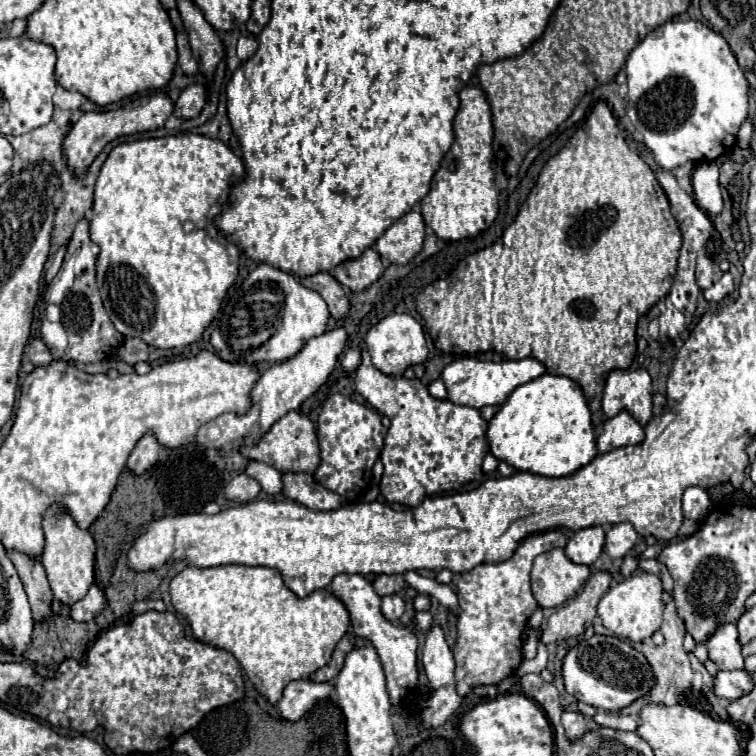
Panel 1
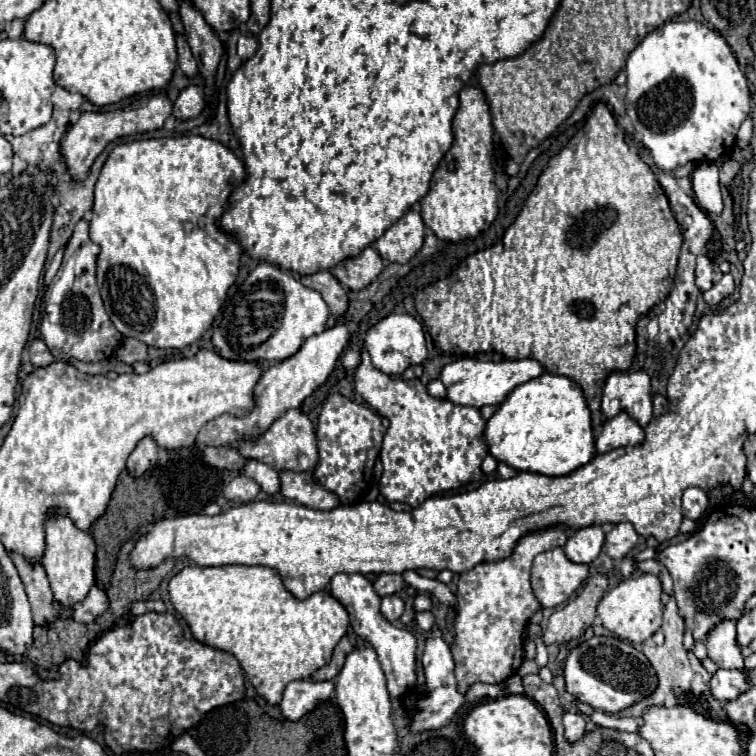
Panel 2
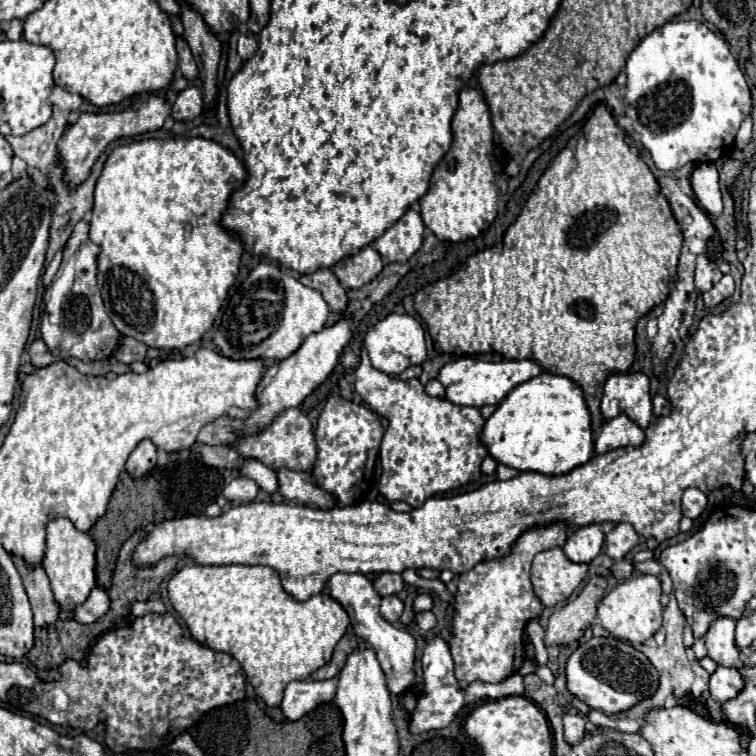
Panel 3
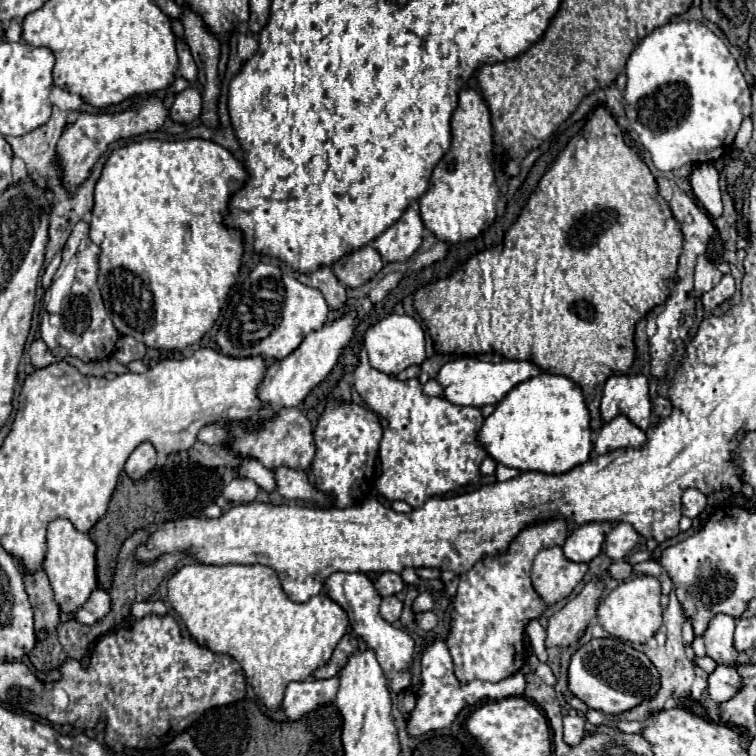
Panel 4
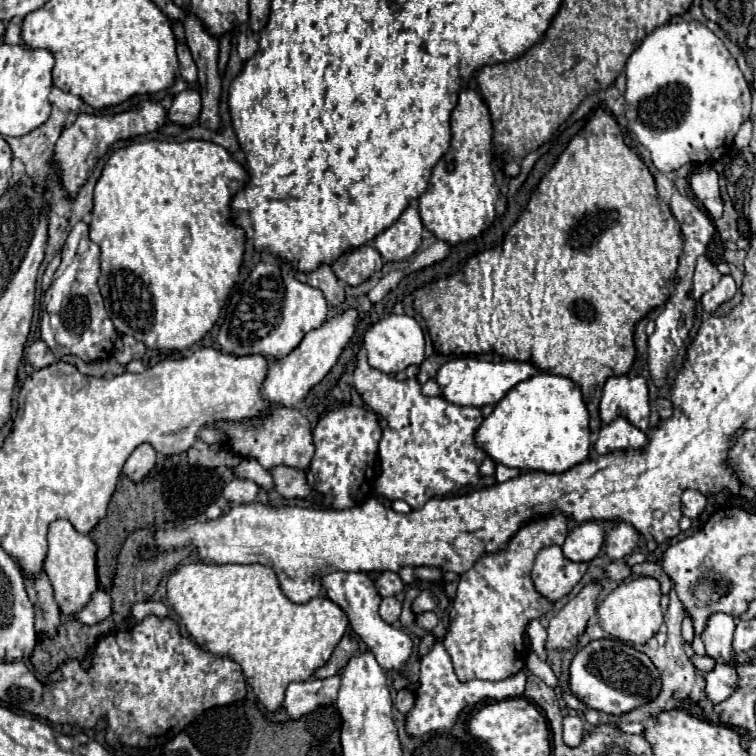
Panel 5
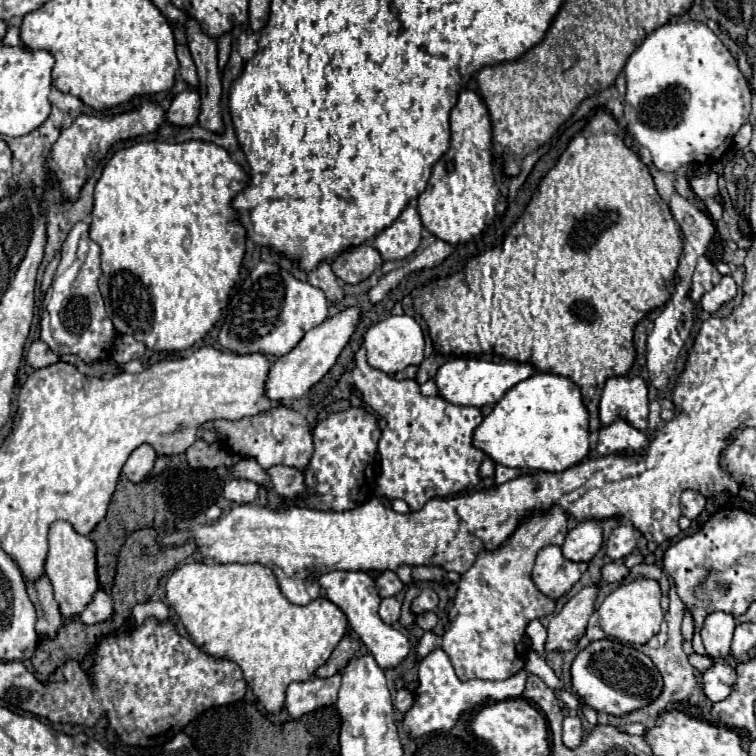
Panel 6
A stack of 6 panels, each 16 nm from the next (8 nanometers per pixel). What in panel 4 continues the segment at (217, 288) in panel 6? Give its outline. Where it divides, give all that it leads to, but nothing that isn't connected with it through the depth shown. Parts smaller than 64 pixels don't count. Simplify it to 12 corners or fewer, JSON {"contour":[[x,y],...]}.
{"contour":[[142,140],[94,190],[122,336],[182,350],[244,254],[222,146]]}

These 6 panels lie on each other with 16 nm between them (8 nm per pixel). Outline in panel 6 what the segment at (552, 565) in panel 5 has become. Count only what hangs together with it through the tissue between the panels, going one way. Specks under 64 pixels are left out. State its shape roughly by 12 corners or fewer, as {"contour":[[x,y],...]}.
{"contour":[[560,546],[542,548],[532,580],[562,598],[588,564],[566,560]]}

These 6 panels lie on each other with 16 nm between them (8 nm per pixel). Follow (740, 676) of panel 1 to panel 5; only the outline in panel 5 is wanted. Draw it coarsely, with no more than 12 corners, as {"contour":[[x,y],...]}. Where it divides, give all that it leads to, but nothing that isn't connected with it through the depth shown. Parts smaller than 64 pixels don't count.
{"contour":[[716,664],[706,672],[708,698],[722,702],[736,688],[736,670]]}

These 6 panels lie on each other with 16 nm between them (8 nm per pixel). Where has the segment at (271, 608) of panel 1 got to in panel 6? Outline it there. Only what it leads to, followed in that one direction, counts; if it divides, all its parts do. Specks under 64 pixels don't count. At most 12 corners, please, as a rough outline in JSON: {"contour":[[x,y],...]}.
{"contour":[[188,562],[166,600],[192,642],[282,710],[348,626],[262,564]]}

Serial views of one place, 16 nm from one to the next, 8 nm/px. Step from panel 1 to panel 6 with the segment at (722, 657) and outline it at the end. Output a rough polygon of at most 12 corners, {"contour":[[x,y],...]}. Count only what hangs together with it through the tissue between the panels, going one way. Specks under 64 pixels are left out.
{"contour":[[710,612],[700,630],[706,654],[730,656],[736,620],[726,612]]}

